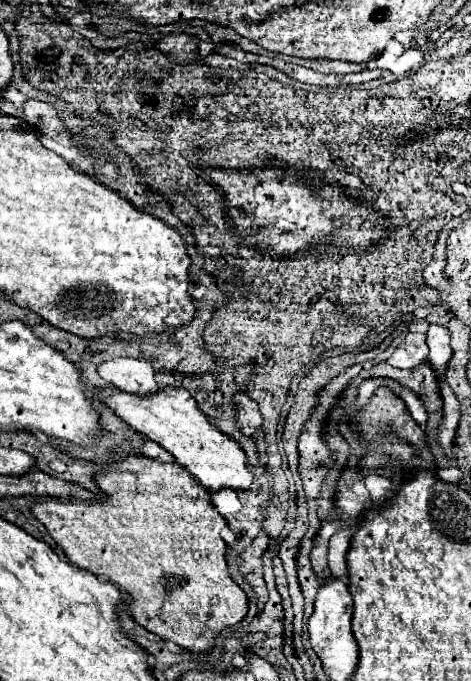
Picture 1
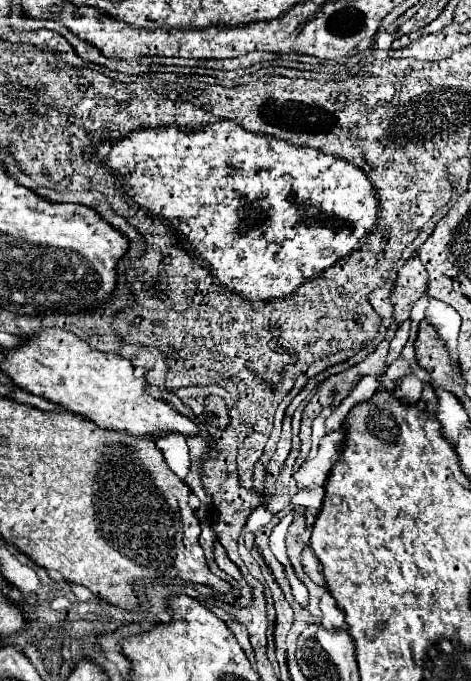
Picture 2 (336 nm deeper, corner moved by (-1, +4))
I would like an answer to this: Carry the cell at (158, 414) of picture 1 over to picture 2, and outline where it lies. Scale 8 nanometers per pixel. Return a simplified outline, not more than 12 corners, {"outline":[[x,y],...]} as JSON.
{"outline":[[45,328],[1,368],[19,388],[139,438],[201,434],[131,362]]}

